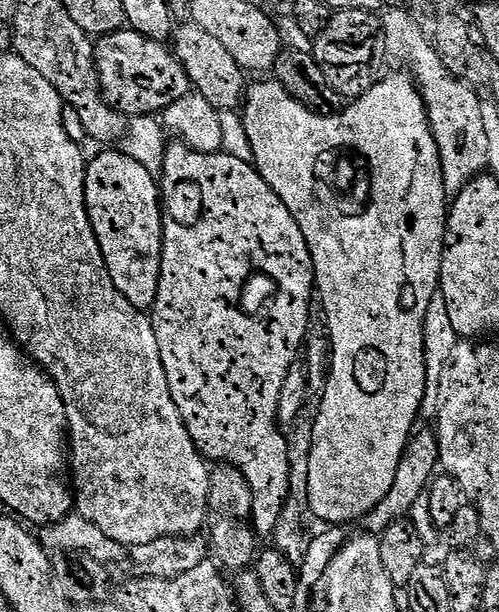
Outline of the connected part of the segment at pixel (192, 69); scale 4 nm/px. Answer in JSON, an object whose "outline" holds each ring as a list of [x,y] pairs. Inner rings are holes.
{"outline":[[[184,19],[171,28],[170,45],[197,94],[207,98],[208,103],[218,110],[235,110],[239,106],[246,88],[244,69],[212,33],[206,32],[193,20]]]}

